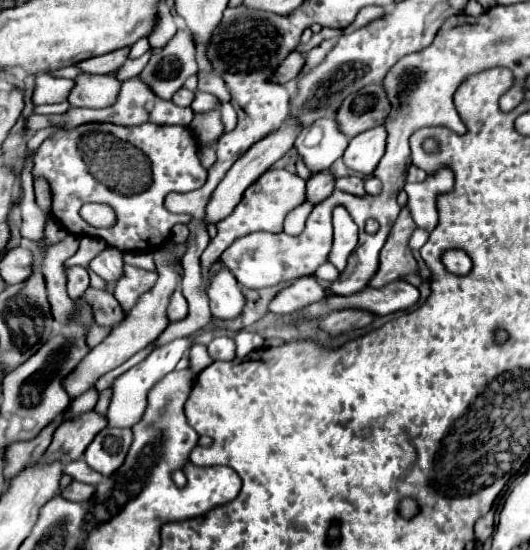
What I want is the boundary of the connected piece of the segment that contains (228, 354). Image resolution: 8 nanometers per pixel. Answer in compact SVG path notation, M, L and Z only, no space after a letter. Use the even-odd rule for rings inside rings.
M213 338L209 344L209 356L213 360L229 360L235 358L235 342L231 338Z

